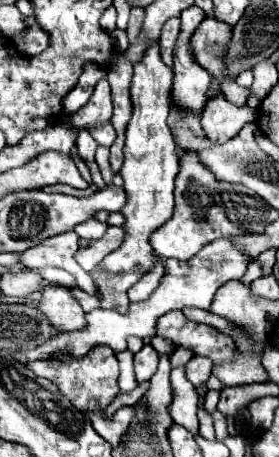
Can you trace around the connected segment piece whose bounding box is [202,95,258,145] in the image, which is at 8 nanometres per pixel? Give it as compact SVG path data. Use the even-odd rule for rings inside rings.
M220 95L206 105L202 115L202 129L212 143L222 145L224 141L230 141L246 123L256 121L256 117L256 109L236 107Z

